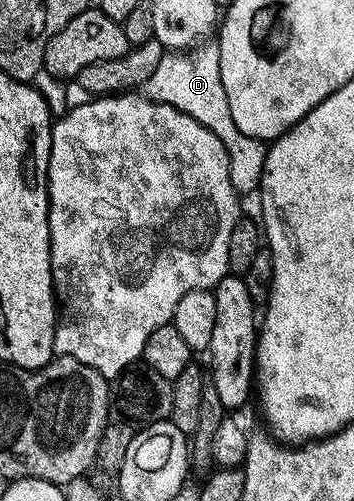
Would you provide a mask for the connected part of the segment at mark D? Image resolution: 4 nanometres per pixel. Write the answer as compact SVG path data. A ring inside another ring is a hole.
M204 41L190 48L186 53L163 54L157 69L153 69L153 73L147 78L145 95L155 103L175 107L181 113L193 117L201 126L208 127L223 142L229 157L231 186L236 192L254 192L258 188L259 179L263 176L265 147L260 140L241 133L241 129L233 125L233 117L229 113L229 105L221 85L218 42Z

